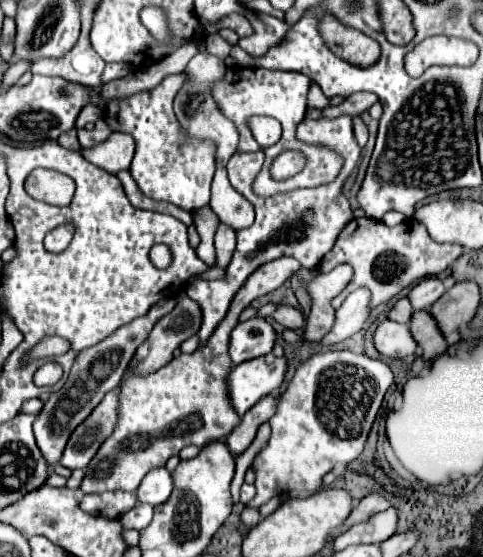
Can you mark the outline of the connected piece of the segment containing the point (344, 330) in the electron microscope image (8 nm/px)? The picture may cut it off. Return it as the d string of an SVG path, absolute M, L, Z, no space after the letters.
M361 287L357 291L353 291L343 305L337 309L337 323L335 327L329 331L329 335L323 337L323 345L335 345L355 333L359 333L365 325L365 321L371 317L371 293Z

